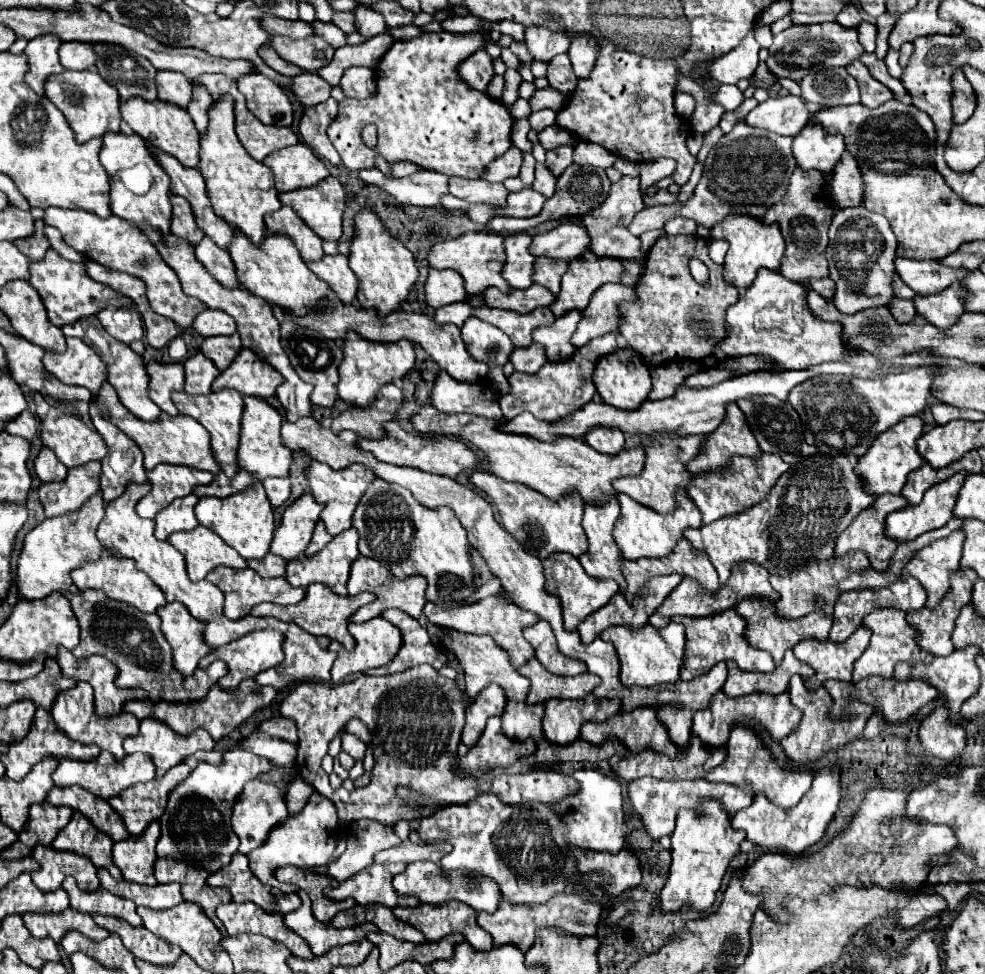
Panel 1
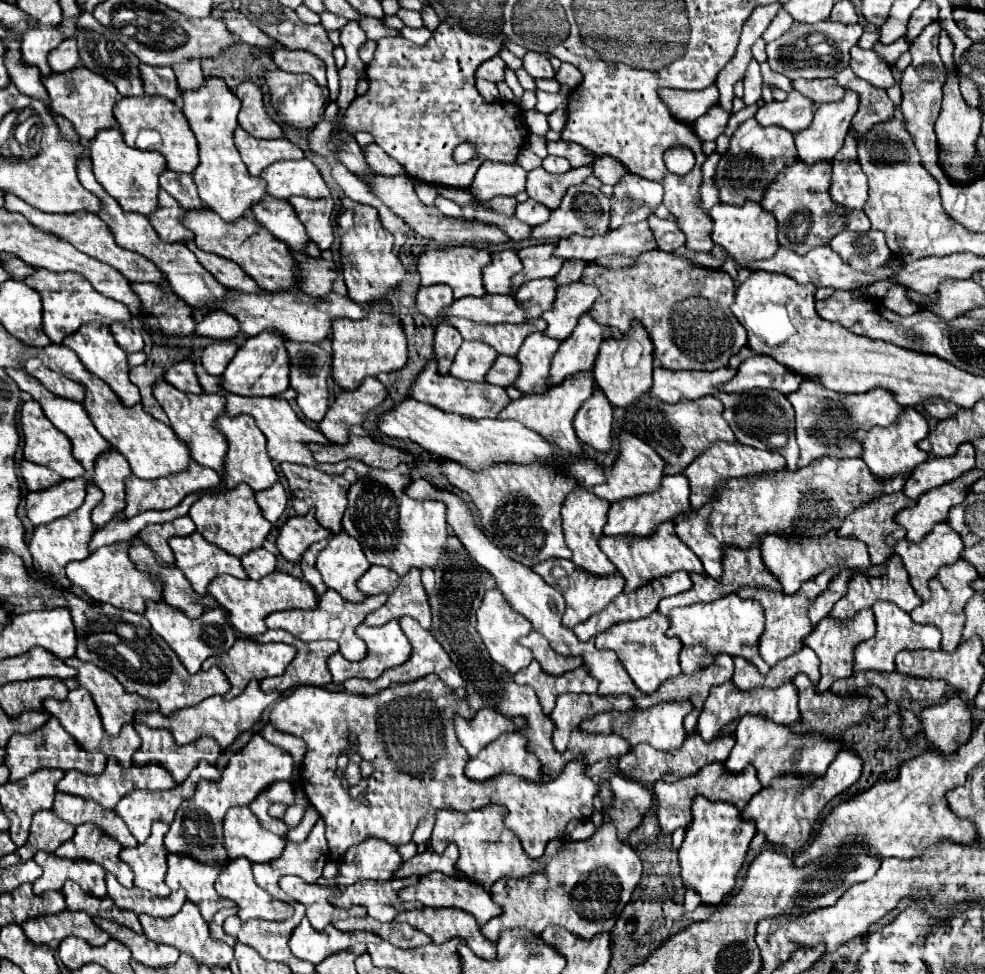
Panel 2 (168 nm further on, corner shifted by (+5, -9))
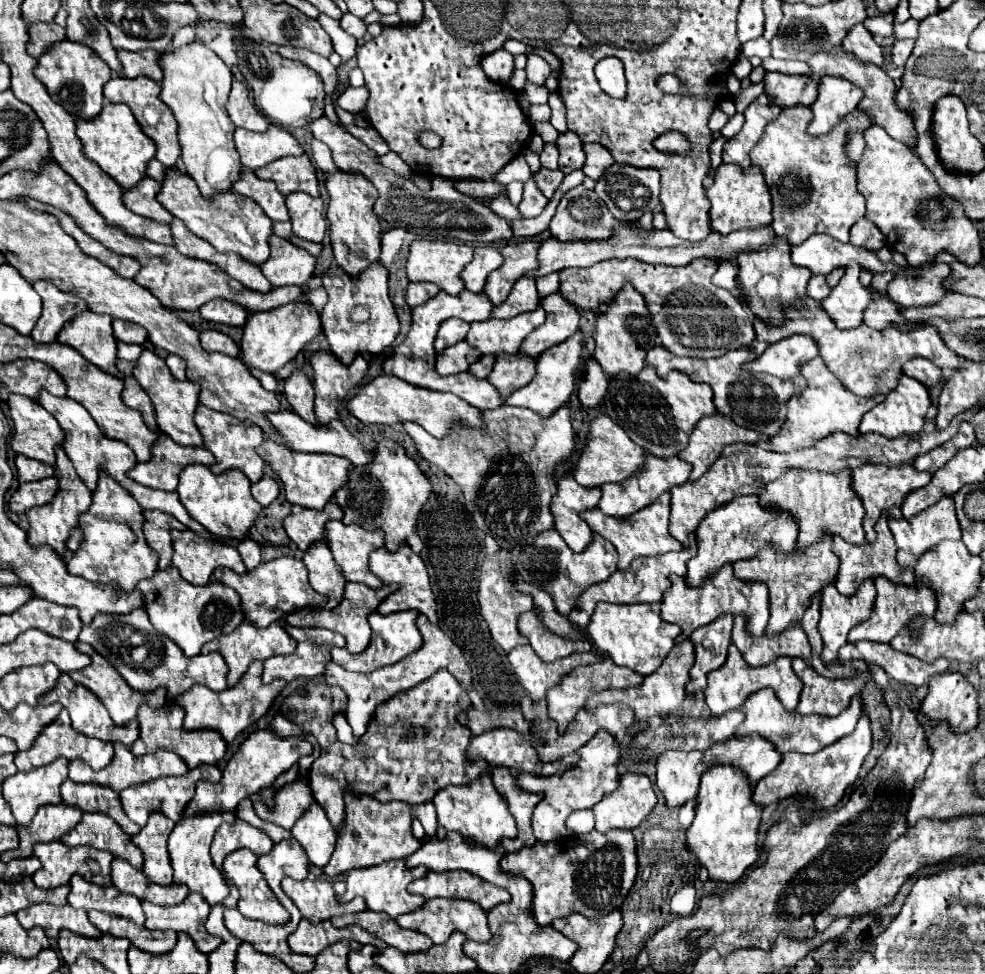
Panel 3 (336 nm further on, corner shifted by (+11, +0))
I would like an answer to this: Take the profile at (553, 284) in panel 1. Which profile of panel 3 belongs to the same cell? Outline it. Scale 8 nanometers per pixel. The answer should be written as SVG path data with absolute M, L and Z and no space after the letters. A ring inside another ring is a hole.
M521 276L513 284L507 300L493 308L493 316L495 318L513 318L521 312L535 310L537 304L539 304L539 292L535 288L535 280L529 276Z

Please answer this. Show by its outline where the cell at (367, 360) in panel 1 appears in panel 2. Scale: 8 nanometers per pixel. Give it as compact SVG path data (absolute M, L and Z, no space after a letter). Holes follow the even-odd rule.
M387 299L369 305L363 319L337 317L333 321L333 379L343 389L357 389L365 377L377 377L379 373L393 373L407 361L407 337L403 333L401 319L395 315Z

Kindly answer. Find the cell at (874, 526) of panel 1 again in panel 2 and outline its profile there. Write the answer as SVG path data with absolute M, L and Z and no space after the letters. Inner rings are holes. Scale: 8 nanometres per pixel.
M903 491L891 493L891 495L883 495L883 497L875 497L875 501L869 501L867 505L851 511L851 517L847 517L847 521L843 521L843 525L839 529L839 535L841 537L857 537L857 539L865 541L867 547L869 547L871 563L873 565L881 565L881 563L885 563L891 557L895 541L899 541L899 539L905 537L905 529L895 523L895 515L901 509L911 507L913 503L915 501L911 501L909 497L905 497Z

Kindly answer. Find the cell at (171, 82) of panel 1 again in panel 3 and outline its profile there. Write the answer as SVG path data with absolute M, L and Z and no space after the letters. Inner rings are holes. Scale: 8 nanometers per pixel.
M117 50L119 60L125 68L127 78L139 78L147 76L155 82L163 80L163 68L161 68L161 54L155 50L145 50L145 52L129 52L129 50Z

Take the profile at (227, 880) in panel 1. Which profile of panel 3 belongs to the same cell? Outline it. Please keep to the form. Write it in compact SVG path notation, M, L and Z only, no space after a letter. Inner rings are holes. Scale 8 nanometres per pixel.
M247 848L231 852L223 862L225 876L239 888L239 912L253 920L265 920L269 924L285 924L289 912L277 902L273 890L265 884L265 878L255 866L257 856Z

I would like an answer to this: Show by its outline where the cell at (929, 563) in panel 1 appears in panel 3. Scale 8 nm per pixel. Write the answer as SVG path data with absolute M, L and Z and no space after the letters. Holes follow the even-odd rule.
M951 498L939 500L937 504L919 512L911 520L893 520L891 518L889 528L891 528L895 542L897 542L897 562L901 568L915 568L917 560L943 540L961 540L961 528L959 528Z

